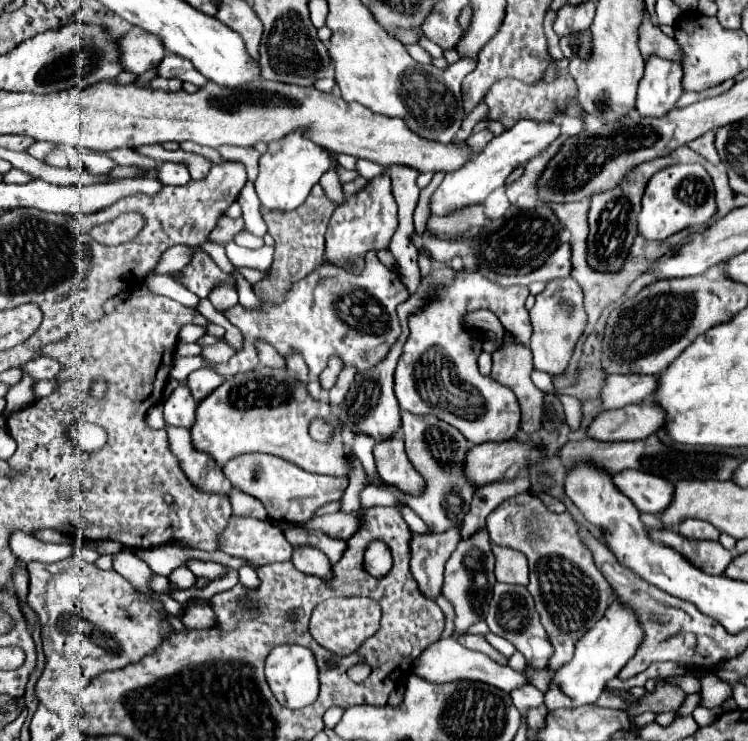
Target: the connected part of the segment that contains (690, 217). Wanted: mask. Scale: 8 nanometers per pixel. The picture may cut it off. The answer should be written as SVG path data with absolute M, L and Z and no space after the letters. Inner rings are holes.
M700 163L694 165L670 165L658 171L646 187L642 199L642 211L638 215L638 233L650 241L664 241L672 233L678 233L686 227L706 225L714 215L714 187L712 179Z

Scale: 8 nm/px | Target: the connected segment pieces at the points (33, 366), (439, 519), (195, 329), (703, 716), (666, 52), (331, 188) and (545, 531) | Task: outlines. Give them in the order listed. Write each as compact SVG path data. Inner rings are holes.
M42 355L42 357L34 359L34 361L28 361L22 367L22 371L32 375L36 381L40 381L40 379L52 379L52 377L56 377L62 371L62 365L60 365L60 361Z
M402 411L402 437L410 463L416 467L418 473L422 473L422 477L426 477L426 493L422 493L422 497L404 497L404 493L390 495L390 489L378 489L376 485L368 485L360 495L362 507L394 505L394 497L400 495L402 501L406 501L406 505L410 505L414 513L418 513L418 517L428 525L430 531L442 533L452 527L460 527L474 493L474 485L470 485L466 477L462 477L462 457L466 455L468 441L458 429L446 425L438 417L414 415L408 411Z
M187 324L184 325L178 335L179 341L184 343L194 343L206 333L204 327Z
M702 705L692 711L694 719L698 719L698 725L708 725L710 719L716 719L720 713L722 713L720 707L718 707L718 709L706 709L706 707L702 707Z
M646 13L646 19L640 27L640 53L644 57L644 61L648 61L652 55L668 59L668 61L676 61L682 63L682 49L678 49L678 43L670 37L666 37L660 29L656 29L650 23L650 17Z
M334 155L334 157L332 157L332 167L322 175L320 185L326 189L326 195L328 195L332 201L342 201L342 199L344 199L344 193L342 193L342 183L340 183L340 179L338 179L336 167L338 167L338 159L336 159L336 155Z
M520 493L500 503L486 519L490 539L498 545L514 547L528 557L530 583L528 591L536 599L540 621L552 635L554 655L552 671L564 665L574 655L574 643L604 617L610 603L616 601L608 581L596 569L590 551L578 541L578 525L566 511L556 515L532 493Z

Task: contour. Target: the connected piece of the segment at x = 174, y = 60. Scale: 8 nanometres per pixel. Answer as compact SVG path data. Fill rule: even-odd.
M166 55L158 67L158 75L166 77L166 79L180 79L180 81L188 81L194 83L198 87L206 85L206 77L202 77L202 73L198 73L194 69L194 65L190 65L190 61L186 61L184 57L174 57L174 55Z

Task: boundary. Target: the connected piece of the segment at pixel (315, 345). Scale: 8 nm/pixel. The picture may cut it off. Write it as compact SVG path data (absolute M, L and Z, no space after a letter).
M370 251L364 269L358 275L338 269L330 263L324 263L318 271L314 271L314 277L316 275L320 277L320 281L312 289L312 301L310 283L292 283L284 301L280 303L260 301L260 307L256 309L246 309L236 303L234 307L226 309L224 317L242 331L242 349L230 361L218 365L208 365L202 355L176 357L170 377L186 381L188 373L204 367L210 367L226 379L238 373L248 373L258 367L258 349L254 345L256 341L270 343L282 357L302 355L312 377L318 377L326 369L332 355L340 357L346 367L354 367L358 371L374 369L388 355L388 351L394 347L394 341L398 341L402 333L396 307L404 303L410 293L400 281L400 275L384 267L374 251Z

